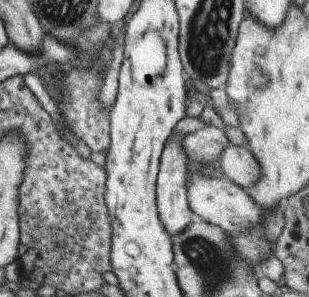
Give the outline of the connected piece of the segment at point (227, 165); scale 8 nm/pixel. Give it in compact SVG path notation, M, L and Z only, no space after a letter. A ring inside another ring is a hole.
M230 144L219 156L218 166L223 176L246 189L259 181L261 170L251 150Z

